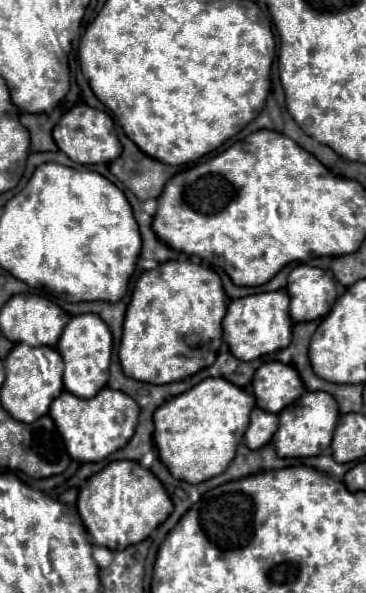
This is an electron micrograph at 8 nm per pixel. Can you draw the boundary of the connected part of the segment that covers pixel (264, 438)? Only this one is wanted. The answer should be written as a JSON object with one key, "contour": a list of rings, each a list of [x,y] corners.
{"contour":[[[255,407],[251,413],[251,423],[245,431],[245,443],[249,449],[259,449],[273,439],[275,431],[277,431],[277,415]]]}

